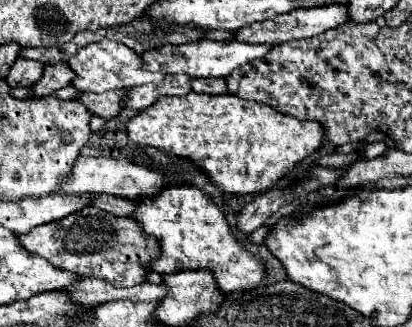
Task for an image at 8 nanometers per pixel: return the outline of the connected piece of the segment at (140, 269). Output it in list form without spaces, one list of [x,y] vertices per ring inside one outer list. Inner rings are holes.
[[[82,208],[62,220],[42,224],[28,234],[20,234],[18,244],[28,252],[46,258],[60,270],[68,270],[78,276],[94,276],[118,288],[130,288],[146,282],[148,270],[144,264],[152,262],[152,256],[158,256],[160,252],[152,236],[144,236],[138,224],[116,218],[98,208]]]

